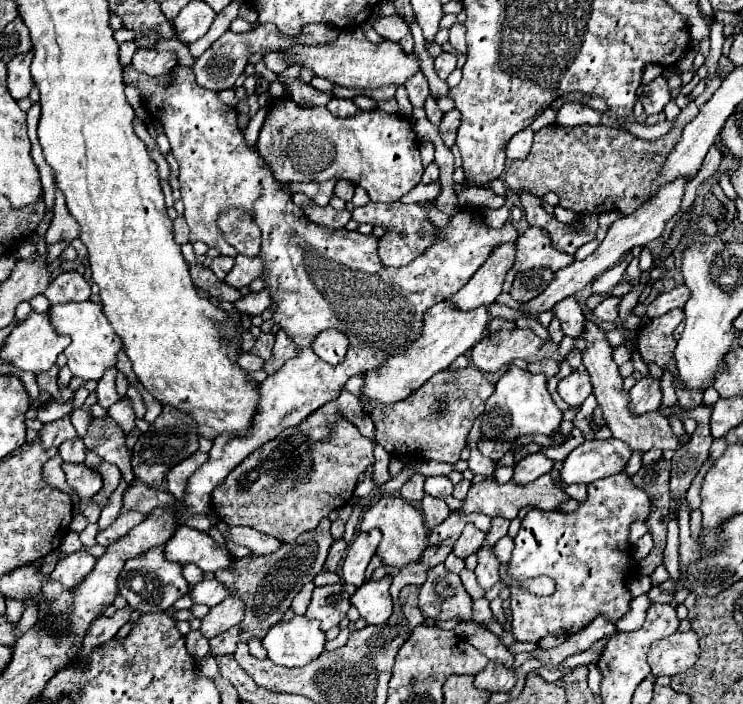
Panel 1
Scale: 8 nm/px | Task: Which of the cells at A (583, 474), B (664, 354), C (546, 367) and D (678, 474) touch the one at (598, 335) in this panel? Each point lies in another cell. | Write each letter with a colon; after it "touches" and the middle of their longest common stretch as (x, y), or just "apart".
A: touches (623, 442)
B: apart
C: apart
D: touches (661, 414)

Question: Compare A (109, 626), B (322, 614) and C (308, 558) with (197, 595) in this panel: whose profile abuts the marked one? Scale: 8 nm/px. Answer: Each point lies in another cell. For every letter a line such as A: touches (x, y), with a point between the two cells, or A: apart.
A: apart
B: apart
C: touches (224, 585)

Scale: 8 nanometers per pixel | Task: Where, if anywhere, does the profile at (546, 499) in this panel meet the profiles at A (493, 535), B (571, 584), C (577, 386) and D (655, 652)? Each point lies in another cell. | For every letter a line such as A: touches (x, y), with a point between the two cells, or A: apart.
A: touches (501, 517)
B: touches (541, 509)
C: apart
D: apart

